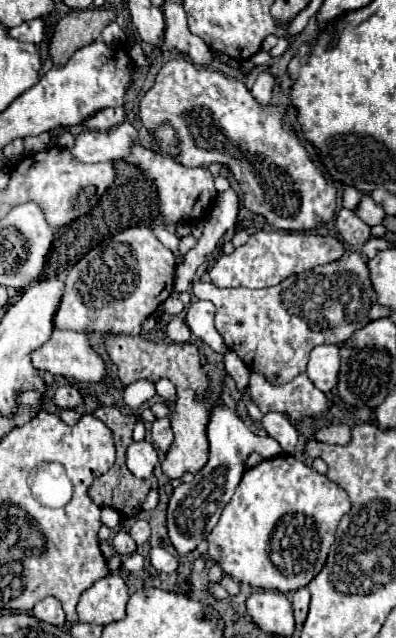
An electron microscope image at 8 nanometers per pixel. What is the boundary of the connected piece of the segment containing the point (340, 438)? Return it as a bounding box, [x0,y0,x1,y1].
[314,424,350,444]

